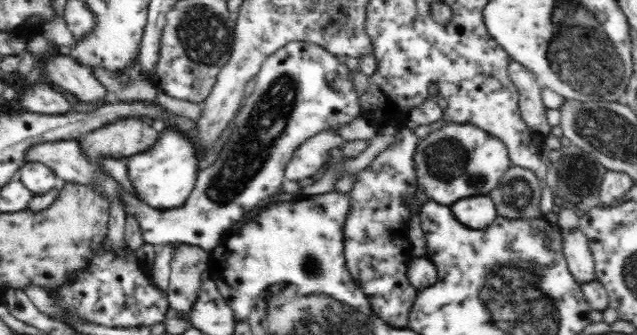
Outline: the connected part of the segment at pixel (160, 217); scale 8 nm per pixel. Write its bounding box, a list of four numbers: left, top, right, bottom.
[24,41,358,252]

